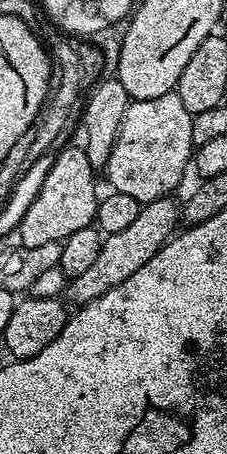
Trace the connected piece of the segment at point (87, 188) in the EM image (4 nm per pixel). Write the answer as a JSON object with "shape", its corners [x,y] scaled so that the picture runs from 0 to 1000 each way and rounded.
{"shape":[[[278,322],[233,344],[242,350],[211,359],[172,421],[132,438],[119,467],[70,507],[75,522],[97,524],[84,526],[93,542],[211,540],[211,531],[269,535],[335,513],[335,504],[370,504],[427,485],[441,419],[414,405],[423,372],[388,355],[374,322],[308,322]]]}

